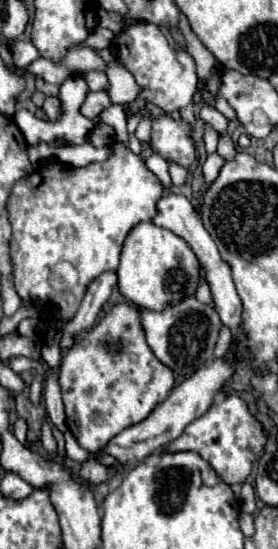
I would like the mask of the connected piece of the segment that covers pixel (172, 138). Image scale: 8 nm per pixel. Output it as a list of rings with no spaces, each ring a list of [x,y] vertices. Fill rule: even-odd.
[[[160,115],[154,119],[150,147],[166,161],[180,163],[188,169],[196,161],[196,147],[192,139],[192,127],[182,117],[174,119],[172,115]]]

